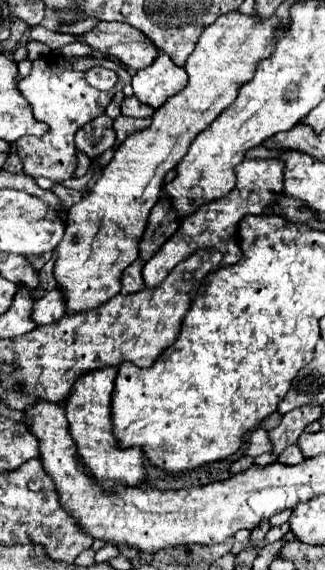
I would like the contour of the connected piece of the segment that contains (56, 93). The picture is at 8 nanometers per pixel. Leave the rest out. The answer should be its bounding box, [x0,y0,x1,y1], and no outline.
[16,54,132,182]

